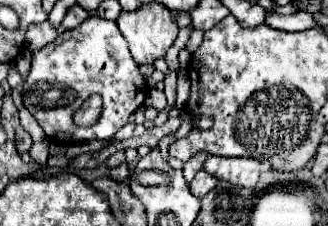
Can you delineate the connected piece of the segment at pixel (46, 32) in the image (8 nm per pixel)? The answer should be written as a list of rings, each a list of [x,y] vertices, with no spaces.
[[[44,21],[36,27],[28,27],[26,31],[26,47],[30,51],[38,51],[42,47],[46,47],[48,43],[52,43],[64,29],[58,31],[58,27],[54,27],[50,21]]]

